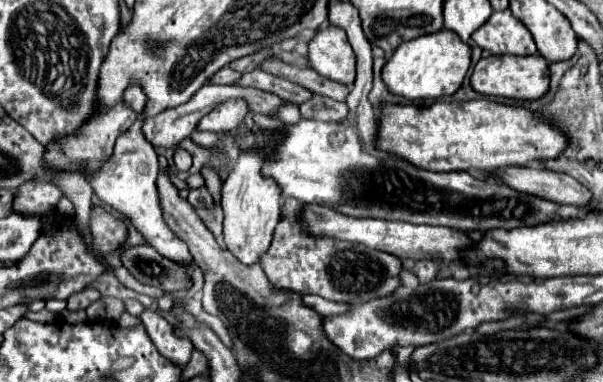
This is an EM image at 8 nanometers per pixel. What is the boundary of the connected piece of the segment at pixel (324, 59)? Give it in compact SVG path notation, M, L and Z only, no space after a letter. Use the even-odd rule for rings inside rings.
M326 27L316 33L316 37L310 41L310 53L308 61L310 67L336 83L352 85L356 71L332 71L332 69L356 69L356 57L354 51L346 39L346 31L338 27Z

